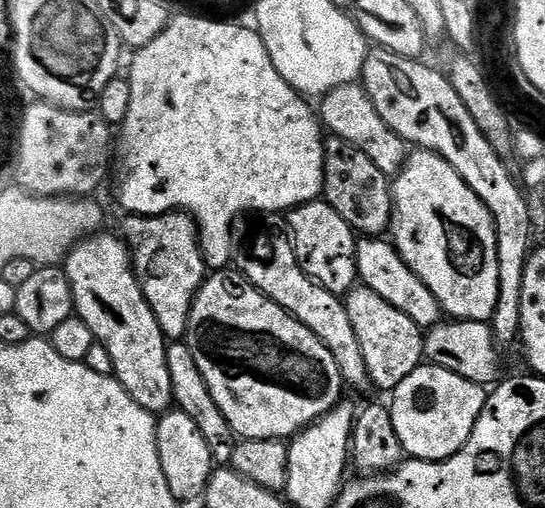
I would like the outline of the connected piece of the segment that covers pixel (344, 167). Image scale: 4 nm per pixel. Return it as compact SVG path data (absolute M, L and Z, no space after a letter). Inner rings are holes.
M330 135L325 138L324 199L348 223L355 234L366 239L378 239L389 230L394 219L392 181L360 151L344 139ZM383 232L383 233L382 233Z

